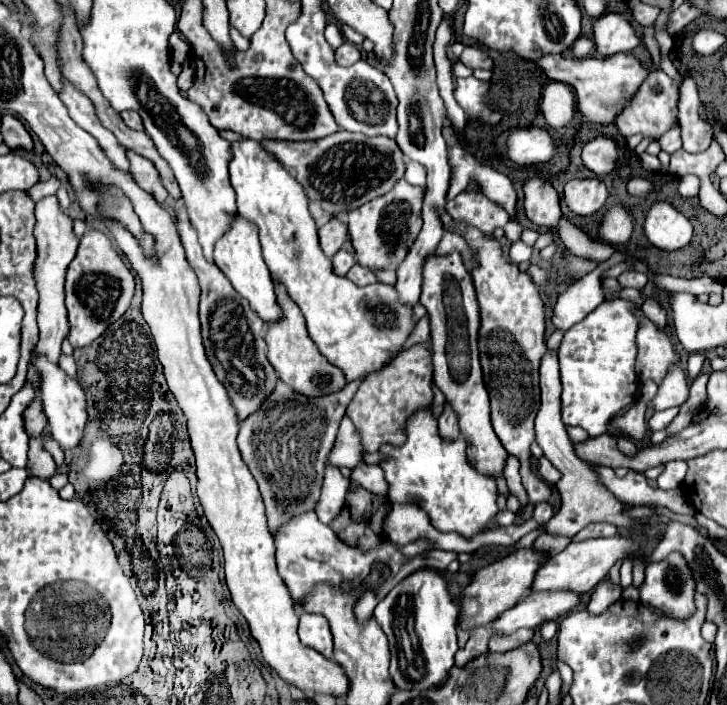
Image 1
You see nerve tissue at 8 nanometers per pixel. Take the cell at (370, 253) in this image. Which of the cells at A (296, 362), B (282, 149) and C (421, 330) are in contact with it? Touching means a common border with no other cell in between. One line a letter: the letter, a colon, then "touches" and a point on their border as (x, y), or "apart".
A: apart
B: touches (375, 198)
C: apart

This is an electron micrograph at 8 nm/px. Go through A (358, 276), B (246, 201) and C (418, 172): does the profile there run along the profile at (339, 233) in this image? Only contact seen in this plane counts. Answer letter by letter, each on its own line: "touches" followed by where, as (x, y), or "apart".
A: apart
B: touches (320, 245)
C: apart

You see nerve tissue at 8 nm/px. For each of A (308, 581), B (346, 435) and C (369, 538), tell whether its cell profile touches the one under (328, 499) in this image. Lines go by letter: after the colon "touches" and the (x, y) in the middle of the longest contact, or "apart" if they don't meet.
A: touches (319, 520)
B: touches (332, 467)
C: touches (340, 511)

